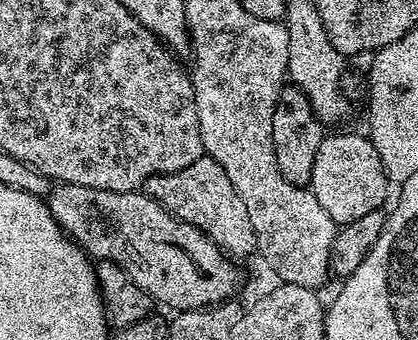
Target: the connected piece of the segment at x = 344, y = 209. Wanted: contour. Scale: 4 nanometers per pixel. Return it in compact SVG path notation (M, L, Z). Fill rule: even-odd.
M330 132L323 143L319 143L319 151L315 154L315 167L309 185L323 211L327 211L339 227L353 225L363 219L363 215L371 215L371 211L381 209L389 197L391 182L385 172L385 164L372 140L361 133Z

